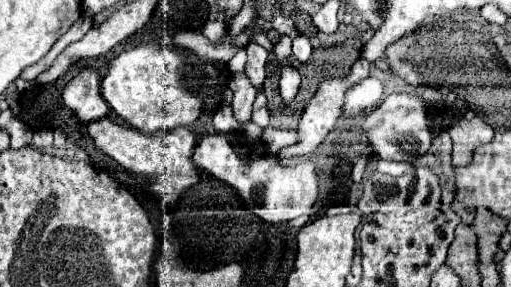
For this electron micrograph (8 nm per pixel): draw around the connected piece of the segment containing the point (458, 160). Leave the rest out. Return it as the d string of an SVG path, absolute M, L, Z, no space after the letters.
M475 116L473 120L461 118L457 124L453 124L449 128L449 136L453 140L453 152L451 152L453 166L467 164L471 160L473 148L489 142L493 138L493 132L495 130L489 124L485 124L479 116Z

